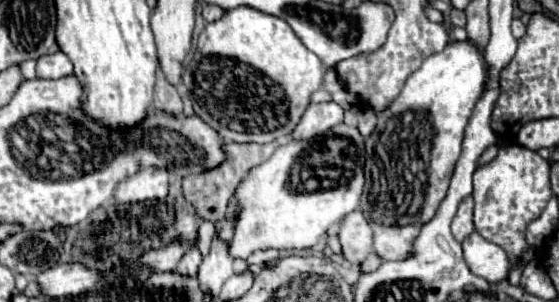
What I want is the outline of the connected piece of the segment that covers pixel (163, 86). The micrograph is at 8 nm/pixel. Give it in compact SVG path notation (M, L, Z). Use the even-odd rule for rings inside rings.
M158 69L156 87L154 87L154 107L162 111L170 111L172 115L182 113L182 99L178 95L178 89L172 83L168 83L168 79L160 69Z

